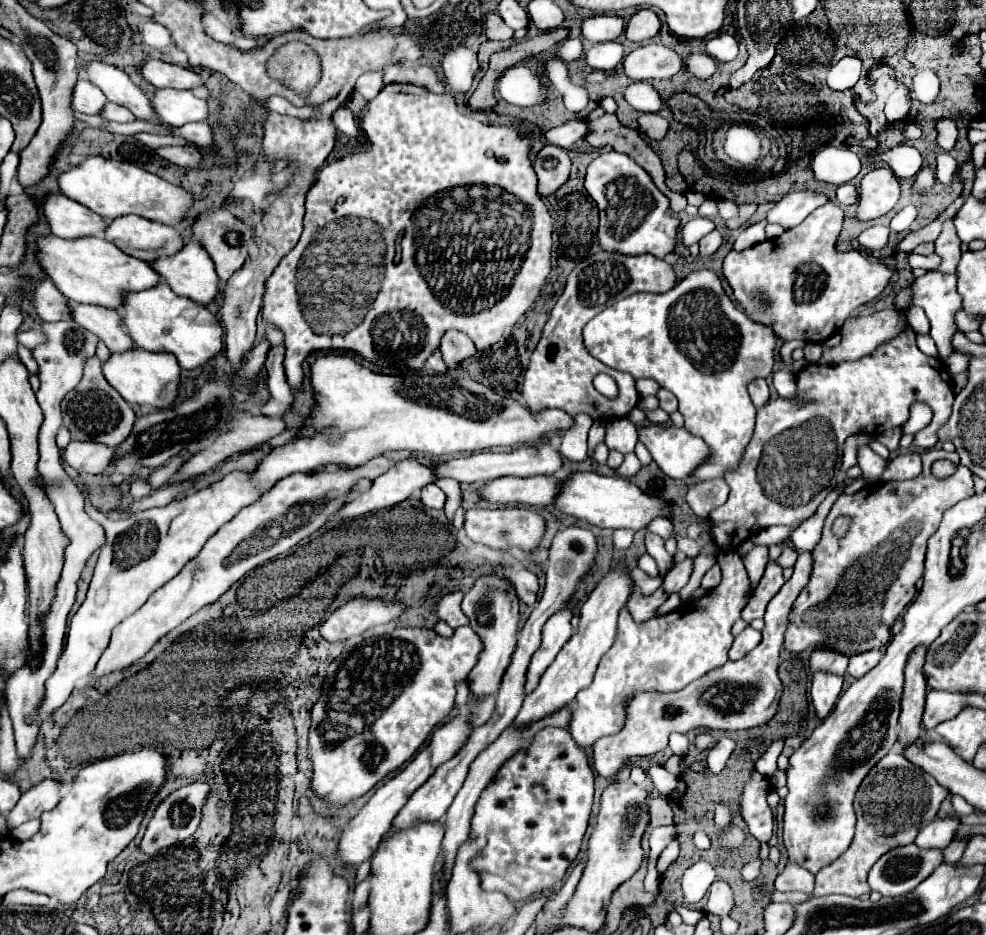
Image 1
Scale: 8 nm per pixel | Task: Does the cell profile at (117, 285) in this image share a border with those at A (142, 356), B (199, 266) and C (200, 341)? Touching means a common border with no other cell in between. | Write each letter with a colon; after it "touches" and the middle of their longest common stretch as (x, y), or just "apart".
A: apart
B: touches (157, 271)
C: touches (135, 291)

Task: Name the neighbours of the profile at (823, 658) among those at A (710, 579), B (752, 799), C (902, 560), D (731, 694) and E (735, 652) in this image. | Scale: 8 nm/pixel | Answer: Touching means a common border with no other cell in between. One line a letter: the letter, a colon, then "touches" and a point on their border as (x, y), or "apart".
A: apart
B: apart
C: touches (831, 650)
D: apart
E: apart

